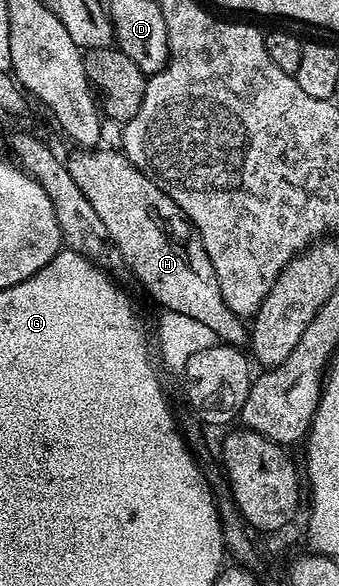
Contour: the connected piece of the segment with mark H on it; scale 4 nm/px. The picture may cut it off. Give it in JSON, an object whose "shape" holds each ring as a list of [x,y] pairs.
{"shape":[[[84,147],[72,158],[67,158],[68,174],[82,187],[82,195],[90,199],[90,207],[94,207],[98,219],[110,231],[110,239],[118,247],[120,260],[134,276],[140,280],[140,285],[157,301],[161,310],[178,315],[187,315],[214,331],[217,340],[223,344],[242,347],[247,344],[250,331],[243,318],[230,311],[222,299],[222,291],[218,287],[218,275],[214,275],[214,267],[210,263],[210,255],[206,255],[206,247],[198,235],[198,231],[170,199],[155,183],[146,176],[129,157],[124,156],[119,148],[104,149],[105,147]]]}

